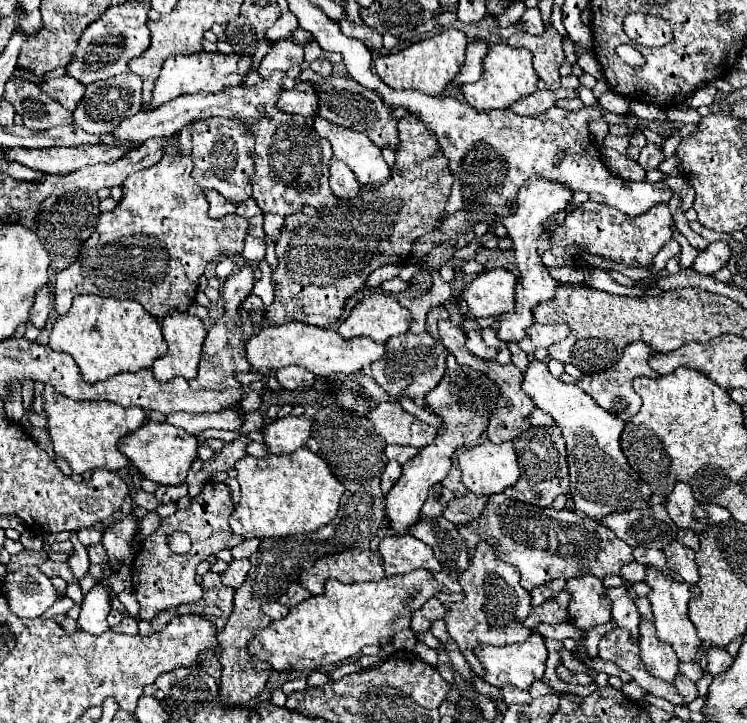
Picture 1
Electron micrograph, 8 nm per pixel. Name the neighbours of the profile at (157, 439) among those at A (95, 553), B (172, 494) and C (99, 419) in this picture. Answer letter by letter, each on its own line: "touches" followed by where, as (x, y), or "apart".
A: apart
B: touches (172, 485)
C: touches (121, 438)

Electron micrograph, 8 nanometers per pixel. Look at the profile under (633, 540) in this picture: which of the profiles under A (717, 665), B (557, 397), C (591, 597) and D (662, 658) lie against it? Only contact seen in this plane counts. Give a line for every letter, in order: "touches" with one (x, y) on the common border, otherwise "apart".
A: apart
B: touches (624, 510)
C: apart
D: apart

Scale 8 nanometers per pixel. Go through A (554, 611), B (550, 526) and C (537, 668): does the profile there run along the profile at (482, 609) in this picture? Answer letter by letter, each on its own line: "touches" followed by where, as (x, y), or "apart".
A: touches (525, 619)
B: touches (502, 562)
C: touches (496, 646)

